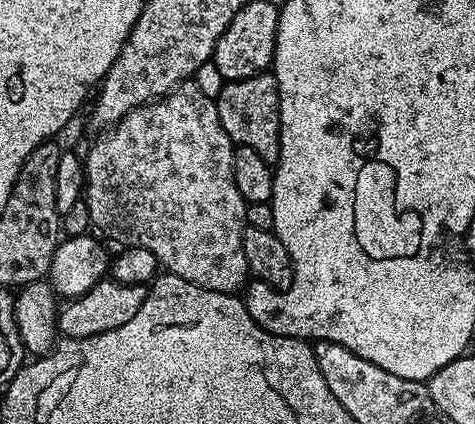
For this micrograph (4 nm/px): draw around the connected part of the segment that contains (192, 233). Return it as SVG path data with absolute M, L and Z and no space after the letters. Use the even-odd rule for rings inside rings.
M195 81L179 84L174 91L158 101L152 101L133 109L122 121L110 128L85 154L85 200L88 203L92 224L100 227L111 239L116 239L123 247L140 247L149 249L157 257L160 268L164 272L181 277L198 287L210 291L220 291L226 295L244 290L249 279L247 261L243 252L243 231L247 228L247 202L241 197L241 189L237 189L237 181L233 181L233 157L235 144L231 142L229 133L221 129L221 117L217 117L217 105L214 98L206 95Z

